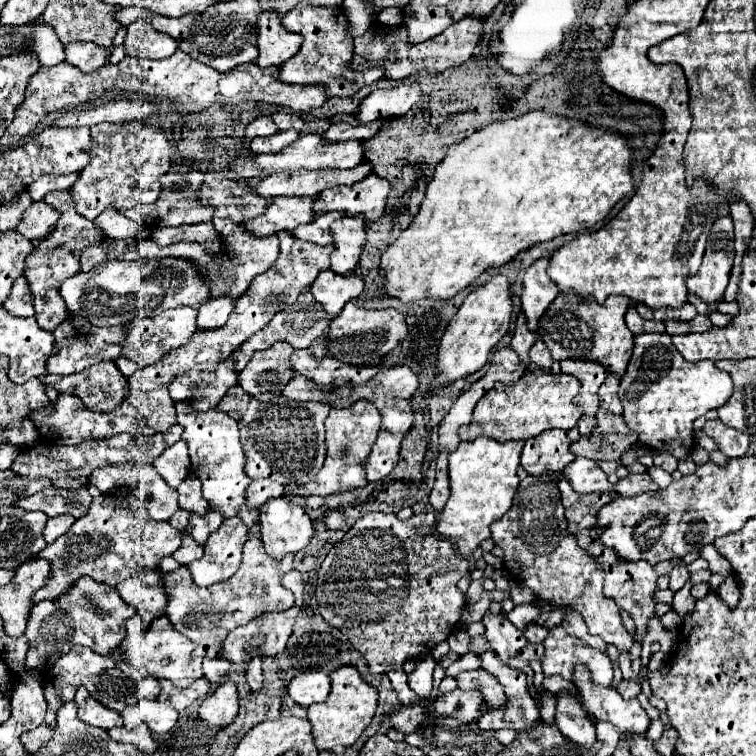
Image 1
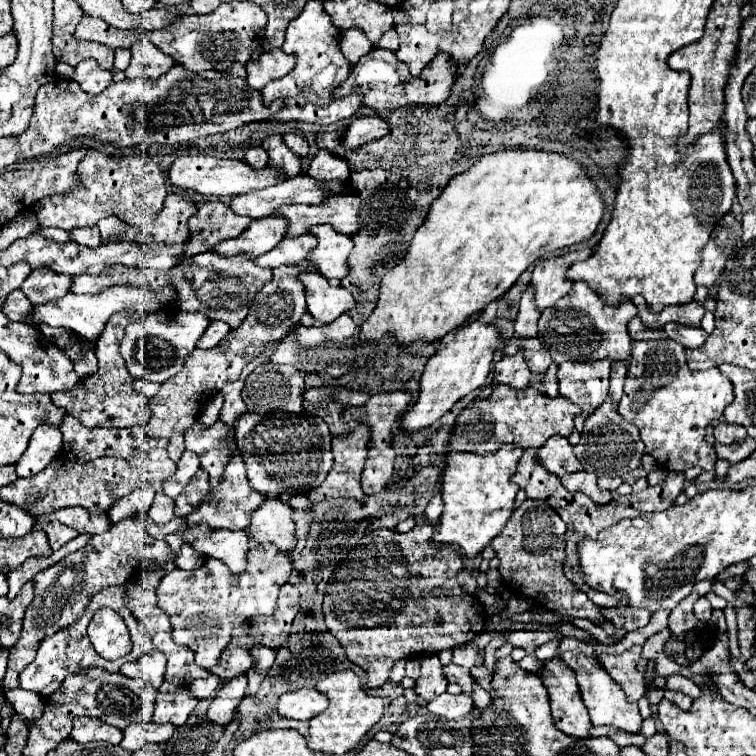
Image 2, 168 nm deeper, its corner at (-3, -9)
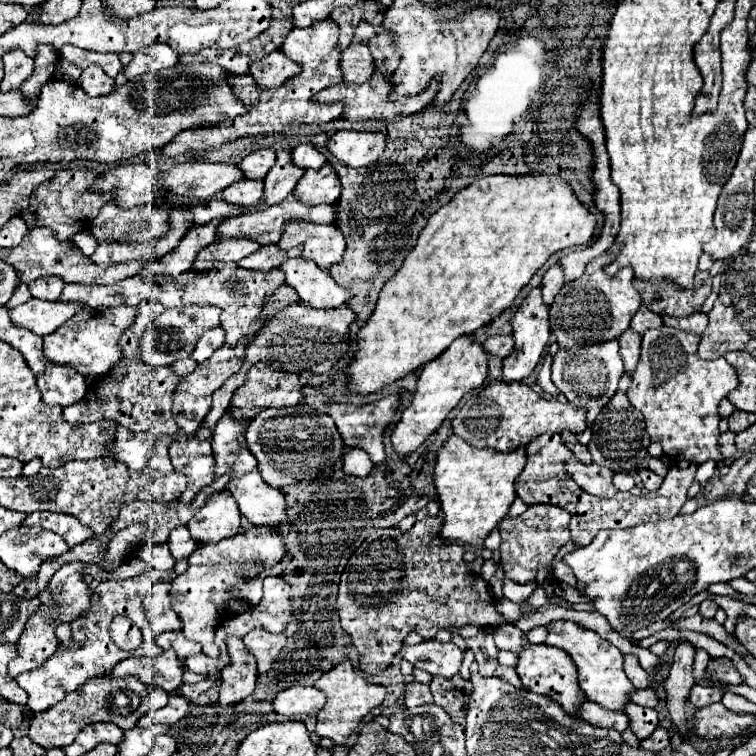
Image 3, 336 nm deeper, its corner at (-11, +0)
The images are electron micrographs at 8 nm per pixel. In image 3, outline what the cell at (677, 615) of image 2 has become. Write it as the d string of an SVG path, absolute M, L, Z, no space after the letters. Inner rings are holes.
M678 642L670 674L664 682L664 688L668 692L668 712L670 712L670 718L672 718L676 732L680 736L688 734L688 722L684 716L684 702L688 698L690 688L694 686L692 660L694 660L694 646L690 642Z

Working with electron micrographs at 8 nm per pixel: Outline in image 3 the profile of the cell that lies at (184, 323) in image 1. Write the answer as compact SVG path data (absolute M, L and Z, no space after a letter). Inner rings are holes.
M184 306L164 310L140 338L140 358L150 366L170 366L194 352L200 336L220 324L220 308L216 306Z

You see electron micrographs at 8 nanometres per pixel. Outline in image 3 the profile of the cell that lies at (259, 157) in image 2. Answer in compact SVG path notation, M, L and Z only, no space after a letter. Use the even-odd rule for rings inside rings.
M262 148L262 150L256 150L252 154L248 154L242 162L240 162L240 168L244 172L246 178L264 178L268 174L268 170L272 168L272 164L276 162L276 154L274 150L270 148Z

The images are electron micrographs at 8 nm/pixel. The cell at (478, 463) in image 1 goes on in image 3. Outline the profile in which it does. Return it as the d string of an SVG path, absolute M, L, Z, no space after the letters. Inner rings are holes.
M452 434L448 442L438 450L438 462L434 468L434 484L444 514L440 534L446 540L460 540L476 548L484 546L484 538L498 526L508 514L510 504L516 498L514 478L526 464L526 448L520 446L514 452L496 452L492 448L474 448L460 436Z

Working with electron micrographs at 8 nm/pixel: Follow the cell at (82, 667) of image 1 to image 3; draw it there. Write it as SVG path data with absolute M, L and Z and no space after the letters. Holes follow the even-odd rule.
M136 676L90 678L84 686L68 692L68 696L64 700L60 700L46 712L34 714L28 736L32 738L32 742L36 742L44 748L54 748L54 746L72 744L72 740L76 738L76 732L80 732L80 728L94 724L94 722L112 722L112 724L120 726L122 730L134 728L138 724L138 720L144 714L148 714L148 708L146 708L148 694L150 694L148 686L140 684L140 680L136 680Z

